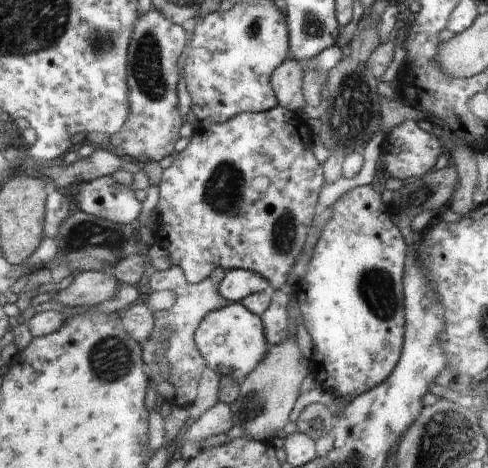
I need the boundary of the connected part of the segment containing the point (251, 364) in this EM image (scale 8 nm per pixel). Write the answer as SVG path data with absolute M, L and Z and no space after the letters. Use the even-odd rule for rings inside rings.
M240 303L228 304L210 312L202 320L196 332L197 348L205 357L206 364L220 375L241 383L261 364L262 358L268 352L269 344L266 344L265 325L262 324L261 316L252 314Z

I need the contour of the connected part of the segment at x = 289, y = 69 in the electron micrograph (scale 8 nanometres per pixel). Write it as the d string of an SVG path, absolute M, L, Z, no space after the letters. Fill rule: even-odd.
M285 60L276 68L272 76L273 92L278 105L292 112L303 109L306 101L302 90L304 66L298 60Z

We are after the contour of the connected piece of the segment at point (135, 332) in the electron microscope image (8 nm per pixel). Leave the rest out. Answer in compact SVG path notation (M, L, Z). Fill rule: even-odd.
M136 302L121 311L124 330L142 346L150 338L153 329L153 312L142 302Z

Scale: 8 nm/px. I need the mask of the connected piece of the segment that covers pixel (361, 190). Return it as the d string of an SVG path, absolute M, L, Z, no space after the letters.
M372 185L351 188L330 207L332 216L320 232L306 276L294 288L294 296L301 320L313 342L313 384L331 392L336 399L342 396L353 399L388 380L401 359L406 330L402 296L406 242L392 222L389 205L382 201L382 193L374 190Z

